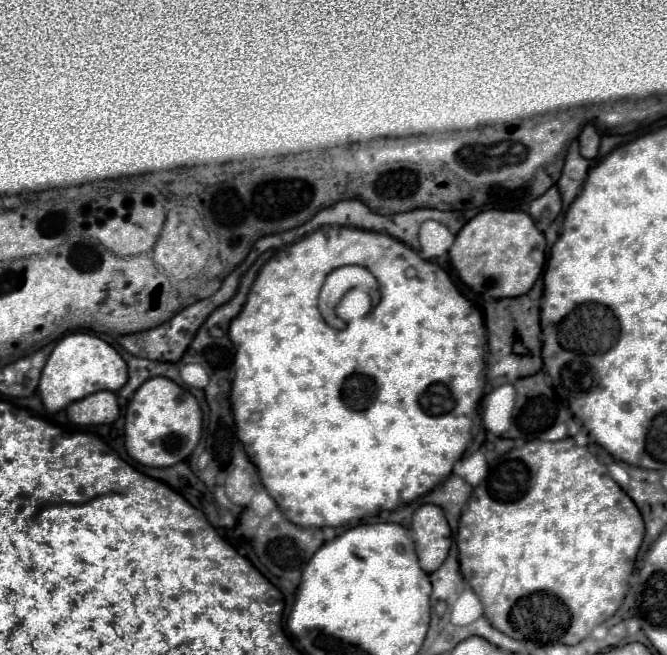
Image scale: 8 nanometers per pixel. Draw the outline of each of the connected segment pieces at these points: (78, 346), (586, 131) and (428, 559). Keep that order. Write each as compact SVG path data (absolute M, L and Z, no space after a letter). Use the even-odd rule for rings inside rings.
M70 333L58 341L58 345L52 349L40 377L40 397L48 413L56 413L64 407L68 407L74 401L80 401L96 391L118 391L128 379L128 367L126 361L118 355L114 347L110 347L106 341L102 341L96 335L88 333Z
M586 125L578 137L580 141L580 153L586 159L594 159L598 155L598 147L600 147L600 135L596 133L596 129L592 125Z
M422 505L412 515L410 527L416 555L420 559L420 567L426 573L436 571L452 545L450 539L450 525L444 517L444 511L438 505Z

